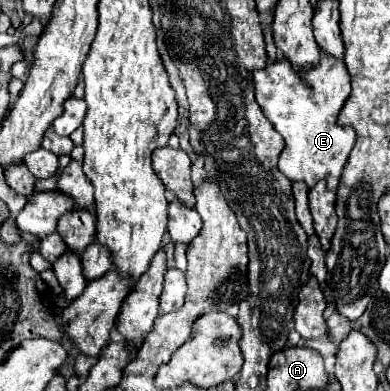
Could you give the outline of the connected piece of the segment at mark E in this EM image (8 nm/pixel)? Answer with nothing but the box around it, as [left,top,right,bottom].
[253,55,355,191]

